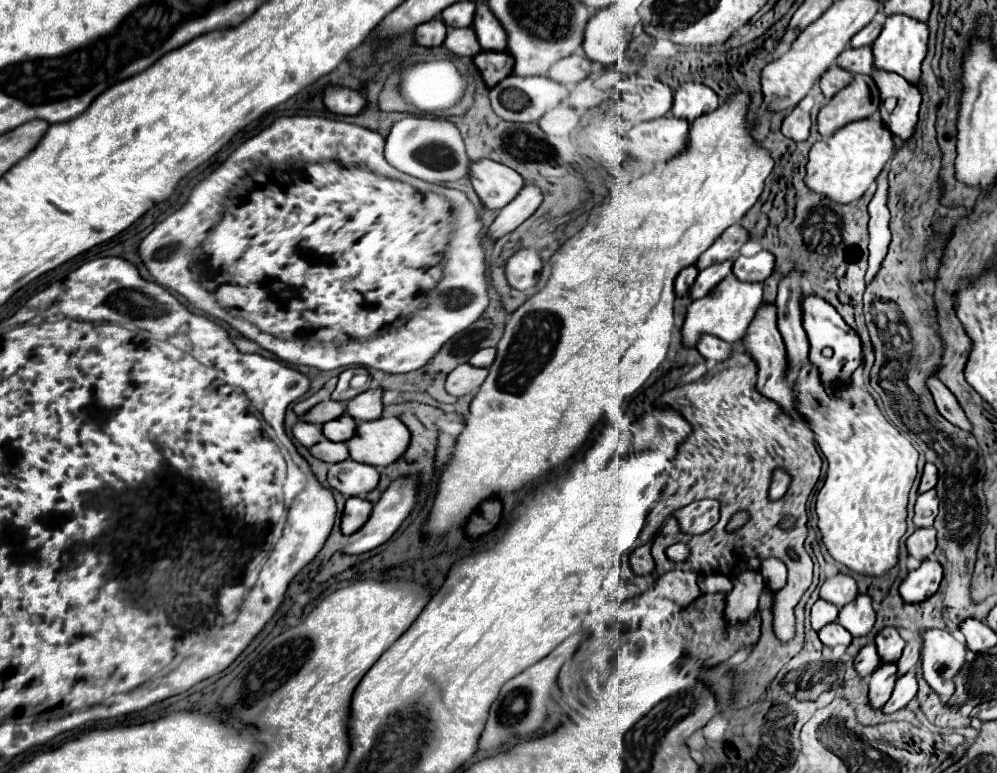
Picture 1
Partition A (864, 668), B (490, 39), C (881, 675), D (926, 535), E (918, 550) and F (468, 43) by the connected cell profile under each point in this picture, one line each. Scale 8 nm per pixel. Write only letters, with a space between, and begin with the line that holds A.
A
B
C
D E
F

